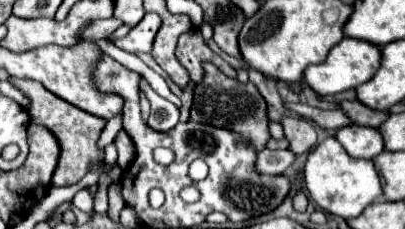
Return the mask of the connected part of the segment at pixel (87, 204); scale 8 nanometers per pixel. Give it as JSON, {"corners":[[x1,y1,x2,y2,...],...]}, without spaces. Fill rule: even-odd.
{"corners":[[81,189,73,197,73,205,81,211,93,211,93,195,87,189]]}

